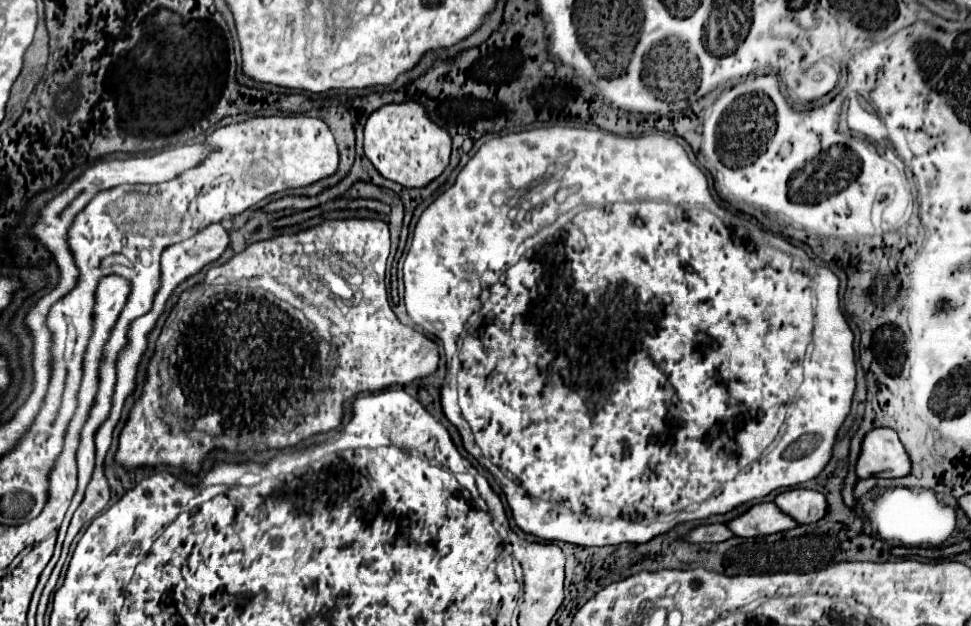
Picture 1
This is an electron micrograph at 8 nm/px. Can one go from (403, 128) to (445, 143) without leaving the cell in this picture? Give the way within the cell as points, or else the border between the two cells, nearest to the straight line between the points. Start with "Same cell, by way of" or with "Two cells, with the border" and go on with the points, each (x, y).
Same cell, by way of (419, 128), (424, 138)

